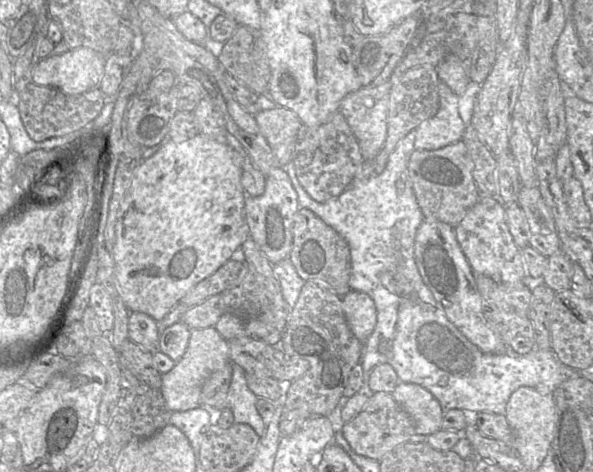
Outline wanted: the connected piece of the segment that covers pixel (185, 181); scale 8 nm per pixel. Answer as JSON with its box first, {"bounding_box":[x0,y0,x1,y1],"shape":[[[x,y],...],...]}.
{"bounding_box":[114,134,250,321],"shape":[[[198,134],[183,142],[171,139],[162,141],[161,148],[150,158],[143,160],[131,178],[130,186],[121,203],[116,223],[116,243],[114,246],[115,285],[123,302],[131,312],[143,312],[156,321],[162,320],[181,299],[200,281],[214,273],[230,259],[233,251],[250,235],[249,226],[244,217],[244,189],[241,185],[241,165],[246,151],[229,134],[229,143],[220,143],[204,134]]]}

